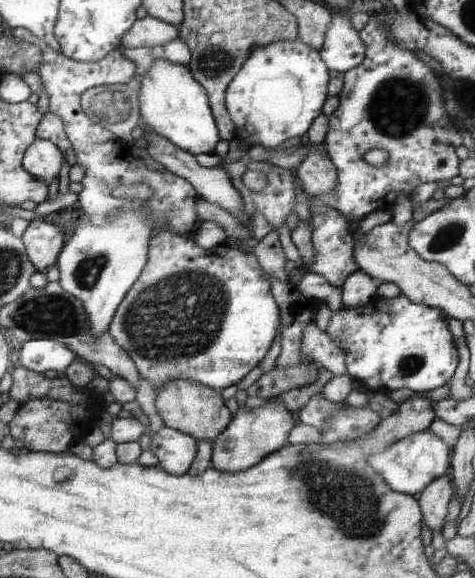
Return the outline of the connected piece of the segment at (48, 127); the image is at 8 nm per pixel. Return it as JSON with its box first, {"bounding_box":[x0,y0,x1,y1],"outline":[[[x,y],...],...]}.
{"bounding_box":[38,112,79,167],"outline":[[[48,112],[42,120],[40,129],[38,130],[38,137],[56,142],[62,151],[66,151],[67,162],[71,167],[79,163],[79,153],[74,147],[73,141],[70,139],[66,131],[66,122],[58,112]]]}

